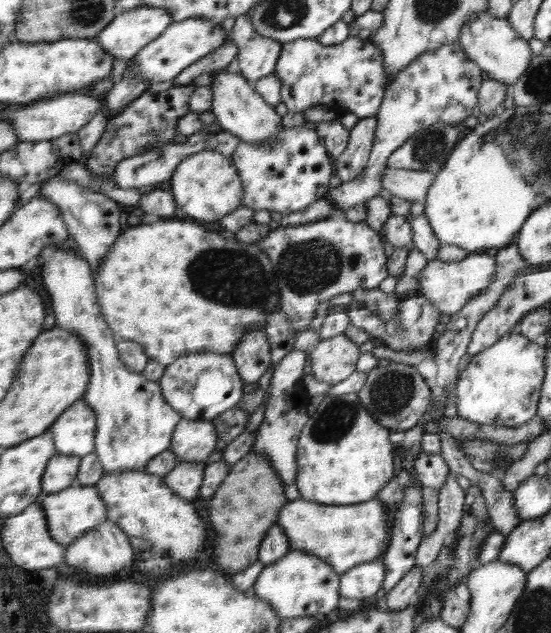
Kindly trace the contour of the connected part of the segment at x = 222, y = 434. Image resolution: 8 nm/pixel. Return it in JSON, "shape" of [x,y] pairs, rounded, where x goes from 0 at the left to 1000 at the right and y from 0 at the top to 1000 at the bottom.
{"shape":[[[430,640],[430,643],[408,649],[405,656],[385,662],[383,668],[390,671],[390,681],[394,682],[390,712],[407,711],[421,695],[426,695],[436,686],[443,684],[446,679],[445,670],[448,670],[454,657],[452,651],[441,649]]]}

